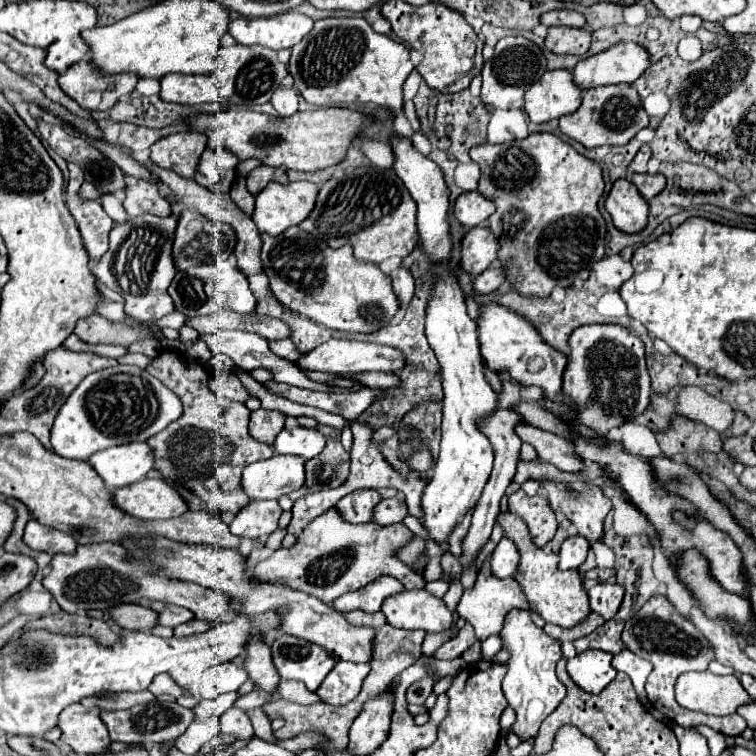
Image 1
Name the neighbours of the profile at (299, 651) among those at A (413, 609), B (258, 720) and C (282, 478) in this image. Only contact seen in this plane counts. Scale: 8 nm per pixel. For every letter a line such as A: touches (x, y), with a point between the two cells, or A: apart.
A: apart
B: apart
C: apart

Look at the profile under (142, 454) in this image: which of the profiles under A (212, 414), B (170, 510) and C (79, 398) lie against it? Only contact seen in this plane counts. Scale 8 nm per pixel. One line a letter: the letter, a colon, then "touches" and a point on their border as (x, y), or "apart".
A: touches (153, 453)
B: touches (129, 484)
C: touches (115, 445)

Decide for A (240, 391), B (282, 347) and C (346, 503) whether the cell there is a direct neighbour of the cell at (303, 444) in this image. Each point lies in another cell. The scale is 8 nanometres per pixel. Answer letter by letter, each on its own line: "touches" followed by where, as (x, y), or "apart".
A: apart
B: apart
C: apart

